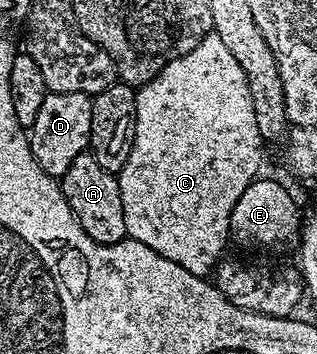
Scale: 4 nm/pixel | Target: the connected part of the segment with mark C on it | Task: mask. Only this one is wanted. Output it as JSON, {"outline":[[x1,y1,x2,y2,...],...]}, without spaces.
{"outline":[[215,34,204,36,190,54,174,58,154,79,139,85,134,146,130,158,126,158,126,166,118,173,127,235,142,242,142,246,150,246,162,258,178,262,190,274,207,277,225,255,234,202,261,175,263,147,242,66,226,50,222,39]]}

